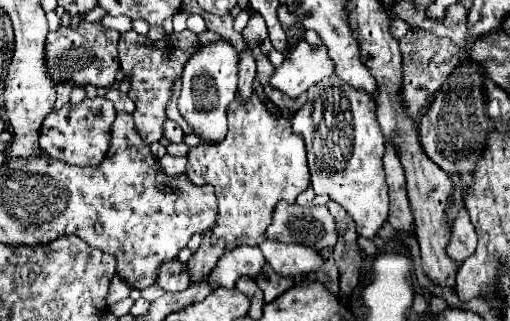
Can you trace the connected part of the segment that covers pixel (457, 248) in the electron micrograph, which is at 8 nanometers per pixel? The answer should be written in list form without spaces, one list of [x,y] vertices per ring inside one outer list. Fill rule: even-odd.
[[[460,208],[456,214],[456,220],[452,224],[452,238],[448,242],[448,256],[454,262],[464,262],[468,256],[472,256],[476,250],[476,232],[468,218],[466,208]]]

